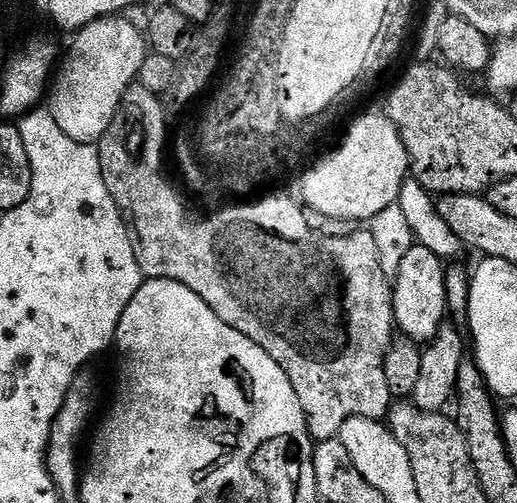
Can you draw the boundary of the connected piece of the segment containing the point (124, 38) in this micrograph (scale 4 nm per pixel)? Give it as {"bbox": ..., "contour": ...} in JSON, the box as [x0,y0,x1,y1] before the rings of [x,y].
{"bbox":[50,16,150,143],"contour":[[[124,16],[99,18],[71,35],[68,55],[63,55],[50,86],[50,109],[58,128],[70,140],[99,143],[110,128],[124,94],[139,79],[144,59],[150,53],[145,35]]]}

